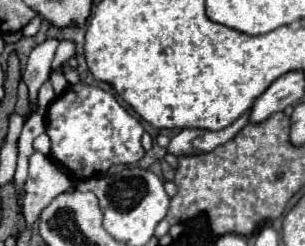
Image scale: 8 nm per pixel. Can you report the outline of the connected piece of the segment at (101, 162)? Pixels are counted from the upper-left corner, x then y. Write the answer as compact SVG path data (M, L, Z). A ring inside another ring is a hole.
M73 84L63 96L53 100L47 112L47 130L51 138L51 158L79 178L91 178L115 164L139 162L145 156L141 148L141 122L131 116L109 92L97 86Z

